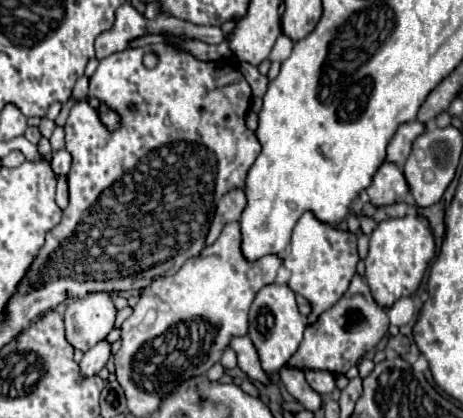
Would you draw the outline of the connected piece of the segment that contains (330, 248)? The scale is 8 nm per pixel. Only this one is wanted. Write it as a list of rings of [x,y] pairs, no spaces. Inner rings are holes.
[[[306,212],[298,220],[298,224],[294,226],[290,252],[286,254],[284,266],[292,272],[288,286],[296,294],[302,294],[312,306],[312,312],[308,314],[308,324],[314,324],[318,320],[318,314],[326,312],[334,302],[342,298],[352,276],[356,274],[356,264],[358,252],[356,236],[352,232],[342,232],[340,228],[322,224],[310,212]]]

